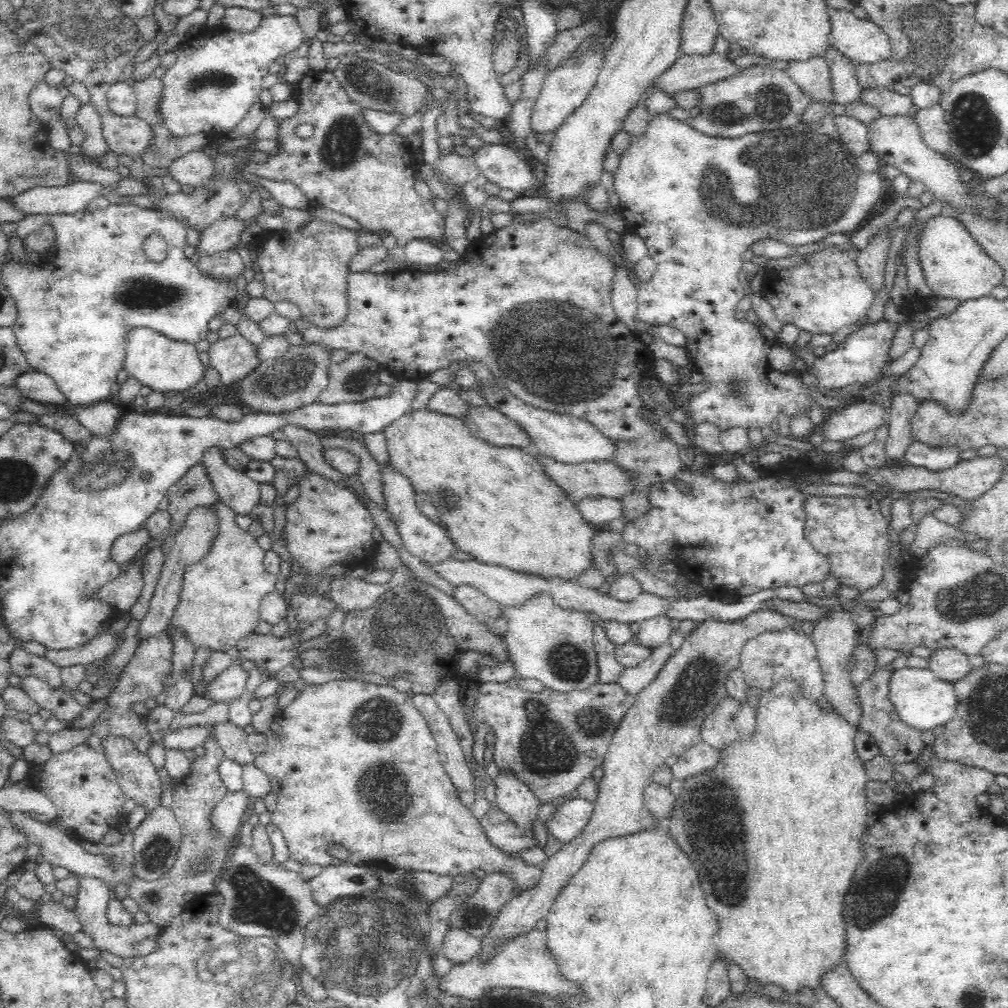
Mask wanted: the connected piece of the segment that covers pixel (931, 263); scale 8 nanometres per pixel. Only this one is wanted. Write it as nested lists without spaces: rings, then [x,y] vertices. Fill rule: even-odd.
[[[946,211],[922,224],[924,230],[917,247],[924,278],[932,290],[932,297],[974,300],[990,295],[992,289],[1003,282],[1004,273],[998,263],[986,254],[952,214]]]

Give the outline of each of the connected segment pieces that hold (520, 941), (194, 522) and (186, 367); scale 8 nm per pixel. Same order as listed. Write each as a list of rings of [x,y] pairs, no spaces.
[[[534,929],[512,941],[501,943],[499,950],[491,953],[486,961],[480,959],[480,952],[482,950],[469,962],[452,966],[448,974],[440,977],[440,989],[472,1002],[493,989],[524,989],[560,999],[560,996],[576,994],[576,990],[580,988],[578,984],[567,980],[558,969],[554,956],[547,948],[546,930]]]
[[[198,506],[188,514],[182,528],[174,536],[172,548],[166,552],[168,556],[165,557],[159,582],[150,601],[149,611],[140,621],[138,628],[139,640],[152,638],[152,636],[156,636],[156,634],[160,634],[169,628],[171,614],[174,614],[175,606],[179,601],[184,572],[186,572],[188,566],[192,566],[196,562],[202,562],[202,559],[209,553],[211,542],[215,539],[217,532],[218,517],[216,517],[216,511],[212,509],[212,506]]]
[[[146,327],[130,329],[126,333],[126,338],[127,343],[123,366],[128,376],[137,378],[144,386],[149,386],[152,390],[163,393],[168,393],[173,390],[173,392],[182,393],[183,391],[188,391],[190,388],[196,386],[204,376],[205,366],[202,365],[202,360],[198,357],[199,352],[196,351],[196,347],[194,347],[193,344],[172,340],[162,333]]]

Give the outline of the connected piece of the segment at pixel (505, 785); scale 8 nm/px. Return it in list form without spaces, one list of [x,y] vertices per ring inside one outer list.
[[[500,770],[495,778],[495,805],[511,822],[532,832],[532,822],[538,819],[540,799],[511,770]]]

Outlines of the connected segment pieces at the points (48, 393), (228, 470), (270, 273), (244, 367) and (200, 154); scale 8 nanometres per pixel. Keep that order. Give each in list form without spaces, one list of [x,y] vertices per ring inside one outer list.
[[[38,371],[19,374],[14,381],[26,398],[48,407],[48,404],[66,402],[65,394],[58,388],[56,381],[47,374]]]
[[[218,446],[204,450],[202,465],[220,501],[236,515],[250,516],[253,508],[260,504],[260,484],[229,466]]]
[[[311,217],[309,222],[306,222],[297,232],[287,232],[287,230],[281,229],[279,231],[267,231],[258,237],[257,246],[259,247],[259,255],[257,256],[257,263],[263,274],[264,283],[264,293],[263,297],[267,298],[270,302],[280,302],[280,300],[288,300],[292,304],[298,306],[301,316],[306,320],[312,321],[312,324],[322,327],[324,329],[329,329],[333,326],[338,326],[343,318],[346,318],[347,313],[347,278],[349,272],[349,262],[350,259],[360,250],[359,243],[357,242],[359,238],[359,232],[354,229],[347,229],[340,227],[336,223],[327,223],[322,221],[318,217]]]
[[[238,332],[210,345],[207,350],[209,364],[219,372],[221,386],[238,383],[261,363],[257,348]]]
[[[203,149],[192,150],[173,160],[168,167],[170,176],[181,186],[200,187],[206,185],[214,175],[214,158],[210,158]]]

